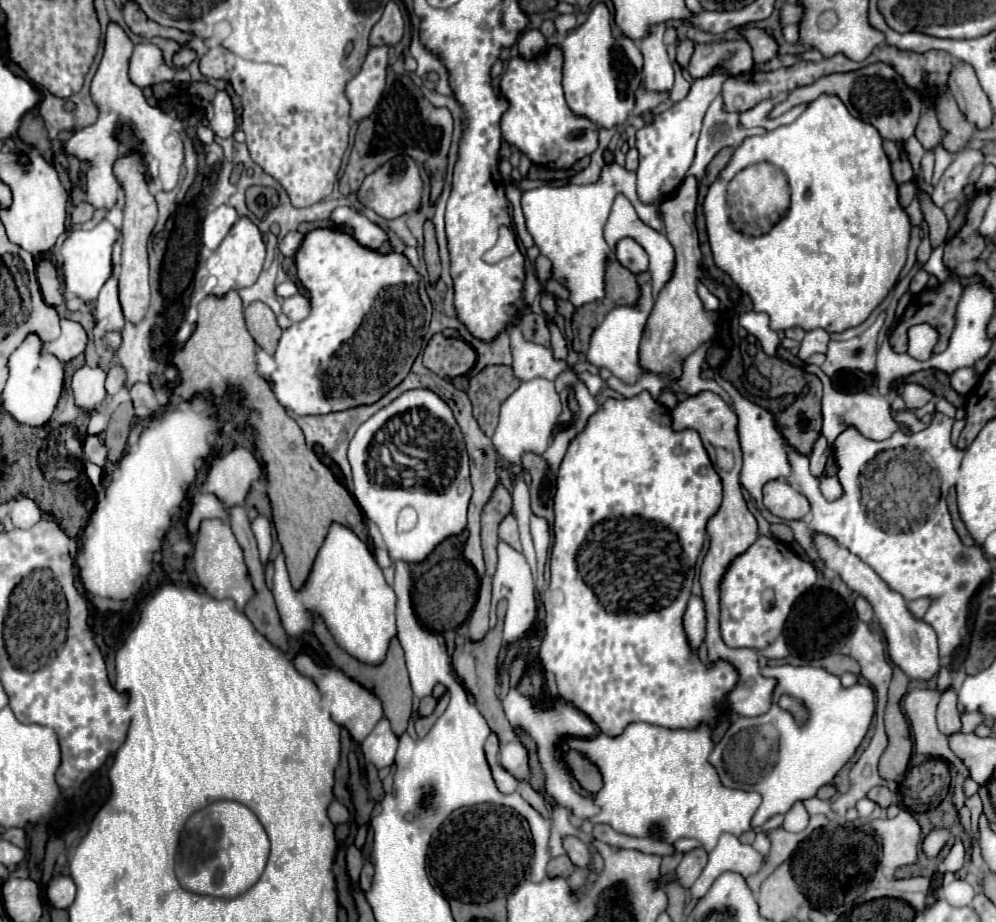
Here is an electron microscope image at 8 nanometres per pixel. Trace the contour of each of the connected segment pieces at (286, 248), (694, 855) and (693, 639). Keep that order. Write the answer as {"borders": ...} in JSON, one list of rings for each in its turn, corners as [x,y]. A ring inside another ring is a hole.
{"borders":[[[[298,231],[289,232],[279,244],[280,252],[285,257],[294,257],[303,241],[303,238],[304,235]]],[[[698,847],[698,849],[692,849],[684,855],[684,859],[680,861],[678,869],[676,869],[676,877],[678,877],[678,883],[682,887],[690,887],[698,875],[702,873],[702,869],[706,867],[706,859],[708,859],[708,853],[704,847]]],[[[692,597],[688,601],[688,609],[684,613],[684,629],[688,635],[688,643],[694,651],[704,643],[706,637],[706,611],[700,597]]]]}

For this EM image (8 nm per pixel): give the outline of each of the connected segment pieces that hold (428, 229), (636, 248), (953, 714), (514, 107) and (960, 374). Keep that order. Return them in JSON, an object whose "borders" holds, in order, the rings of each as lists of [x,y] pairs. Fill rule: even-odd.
{"borders":[[[[426,221],[424,225],[424,261],[430,273],[430,283],[436,283],[440,277],[440,257],[438,257],[438,243],[432,221]]],[[[622,239],[618,243],[616,259],[624,267],[628,267],[634,275],[648,271],[648,255],[646,255],[646,251],[634,239]]],[[[948,687],[940,695],[940,703],[938,703],[938,727],[944,735],[960,731],[960,713],[956,705],[958,705],[958,695],[952,687]]],[[[558,45],[548,47],[540,57],[524,59],[514,57],[508,63],[506,73],[500,79],[500,95],[506,97],[508,109],[502,115],[502,139],[510,145],[518,147],[532,163],[542,163],[552,169],[570,169],[576,161],[580,161],[586,155],[592,155],[598,149],[598,125],[586,117],[574,115],[564,99],[562,91],[562,51],[558,51]]],[[[964,367],[950,377],[950,383],[958,395],[966,395],[976,385],[976,379],[978,379],[978,373],[972,367]]]]}

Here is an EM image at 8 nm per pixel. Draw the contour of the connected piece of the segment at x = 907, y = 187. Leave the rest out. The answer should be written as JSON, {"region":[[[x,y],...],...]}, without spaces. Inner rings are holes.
{"region":[[[902,183],[900,185],[900,205],[902,207],[908,207],[914,195],[916,195],[916,189],[914,189],[912,183]]]}

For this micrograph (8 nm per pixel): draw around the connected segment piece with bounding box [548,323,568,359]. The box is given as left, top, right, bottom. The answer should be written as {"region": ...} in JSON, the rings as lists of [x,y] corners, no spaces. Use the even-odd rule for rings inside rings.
{"region":[[[548,323],[550,325],[550,331],[552,331],[552,353],[556,359],[566,359],[568,357],[568,347],[566,347],[566,339],[564,335],[558,331],[556,325]]]}

